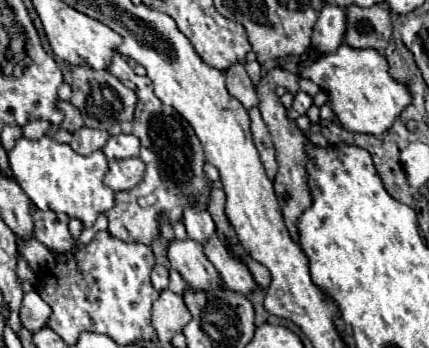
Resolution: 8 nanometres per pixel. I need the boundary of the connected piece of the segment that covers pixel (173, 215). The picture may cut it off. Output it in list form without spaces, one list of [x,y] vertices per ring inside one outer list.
[[[120,53],[112,55],[108,69],[138,95],[132,133],[142,143],[140,159],[146,163],[144,179],[134,189],[116,193],[116,203],[108,211],[108,231],[122,241],[152,243],[160,229],[160,217],[166,217],[170,223],[176,223],[182,219],[182,211],[190,203],[206,205],[210,183],[204,179],[204,153],[190,123],[178,111],[164,105],[154,95],[154,85],[148,77],[138,77]]]

